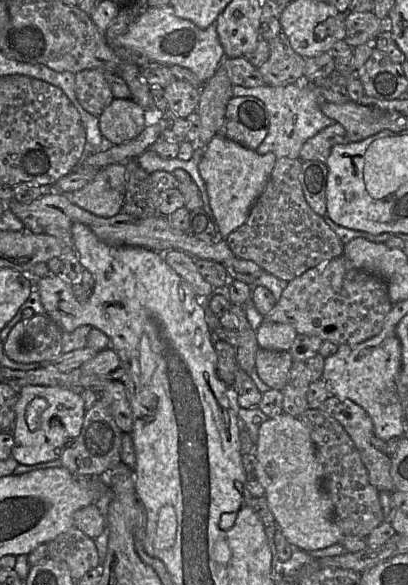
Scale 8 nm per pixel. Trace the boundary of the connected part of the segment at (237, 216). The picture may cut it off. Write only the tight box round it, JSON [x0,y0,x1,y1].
[198,134,276,239]

